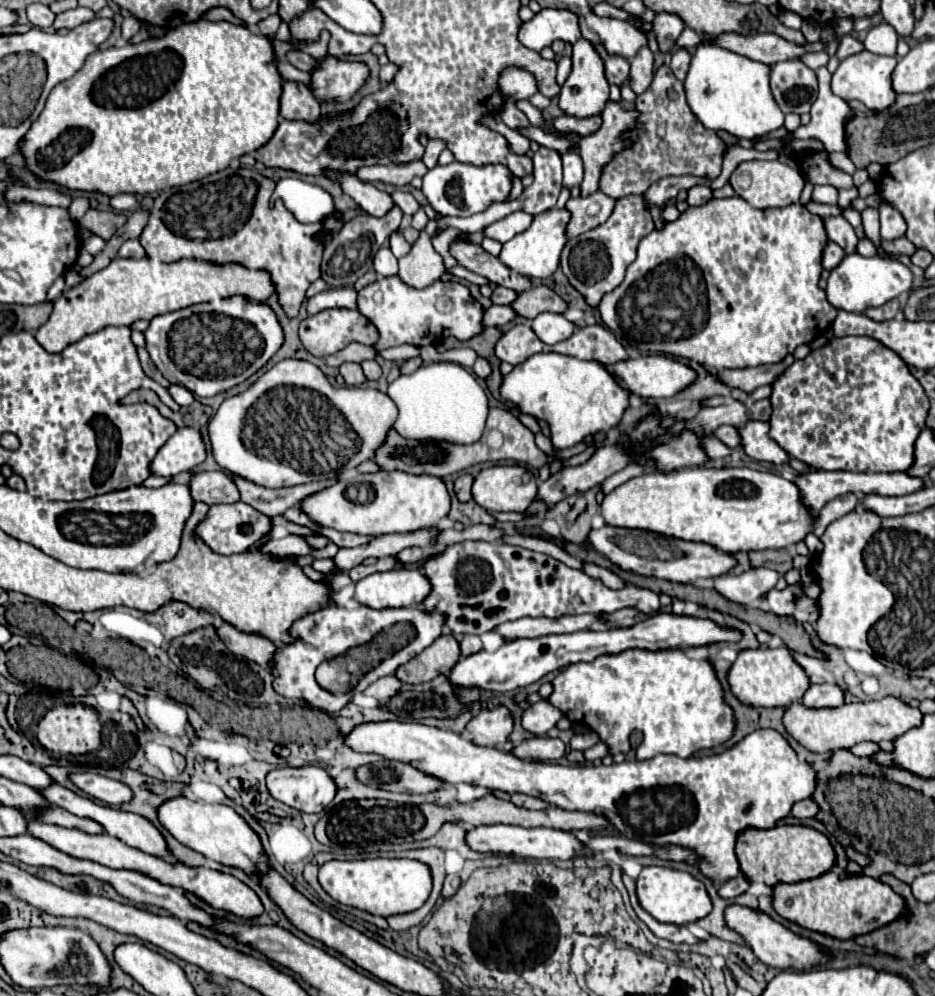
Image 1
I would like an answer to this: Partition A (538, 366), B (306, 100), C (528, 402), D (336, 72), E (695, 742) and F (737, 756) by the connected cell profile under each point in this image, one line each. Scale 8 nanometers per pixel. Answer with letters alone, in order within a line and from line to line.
A C
B
D
E
F

